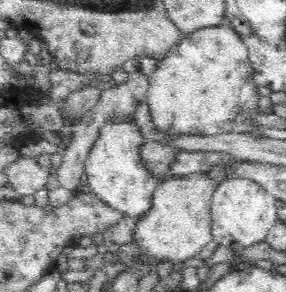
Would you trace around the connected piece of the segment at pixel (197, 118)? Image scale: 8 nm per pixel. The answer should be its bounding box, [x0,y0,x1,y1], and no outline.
[146,21,262,134]

